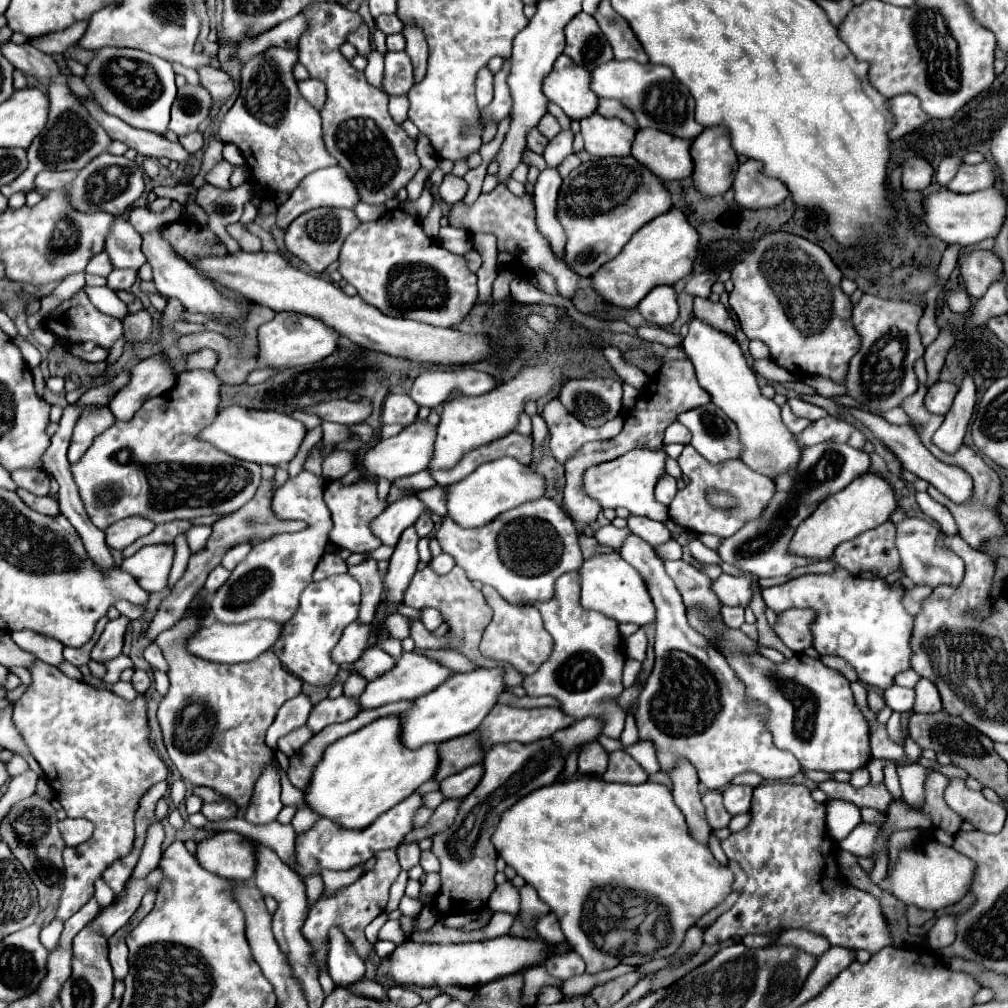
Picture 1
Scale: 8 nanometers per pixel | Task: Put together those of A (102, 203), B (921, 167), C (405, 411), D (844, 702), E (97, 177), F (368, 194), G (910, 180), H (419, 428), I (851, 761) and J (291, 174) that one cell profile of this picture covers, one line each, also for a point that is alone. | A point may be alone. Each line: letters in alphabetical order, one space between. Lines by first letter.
A E
B G
C
D I
F
H
J

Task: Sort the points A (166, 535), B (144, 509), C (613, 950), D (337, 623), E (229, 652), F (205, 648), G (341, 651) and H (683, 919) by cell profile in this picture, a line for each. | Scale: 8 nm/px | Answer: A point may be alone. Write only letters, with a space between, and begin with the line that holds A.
A
B
C H
D
E F
G

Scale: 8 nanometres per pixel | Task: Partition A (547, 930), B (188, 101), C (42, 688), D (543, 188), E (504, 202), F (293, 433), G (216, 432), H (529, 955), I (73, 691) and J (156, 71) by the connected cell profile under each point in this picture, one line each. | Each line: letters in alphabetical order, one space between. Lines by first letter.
A
B
C I
D
E
F G
H
J

